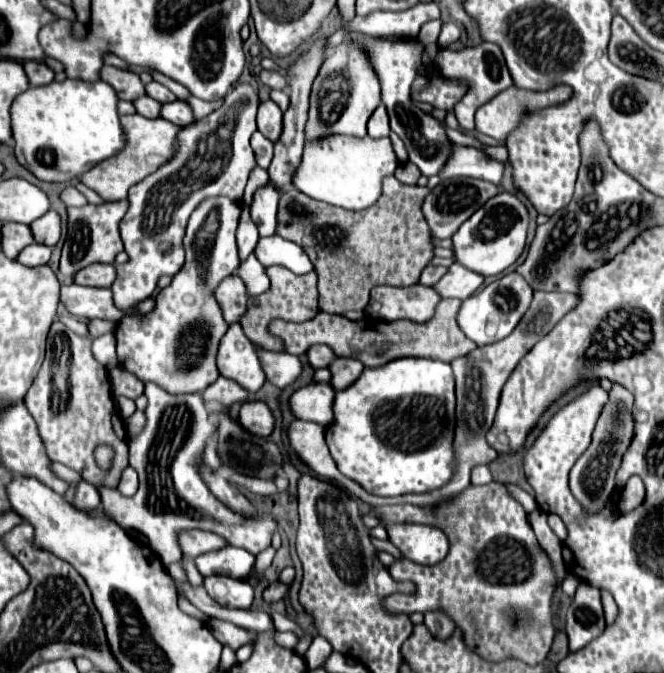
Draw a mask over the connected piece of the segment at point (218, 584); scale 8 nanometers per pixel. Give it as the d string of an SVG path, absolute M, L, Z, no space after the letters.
M207 575L203 577L203 587L223 607L249 609L253 603L253 587L241 579L227 575Z

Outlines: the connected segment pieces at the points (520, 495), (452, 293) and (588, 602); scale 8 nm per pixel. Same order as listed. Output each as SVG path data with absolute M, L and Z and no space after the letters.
M507 485L507 487L511 487L511 491L513 491L513 495L519 499L519 503L523 505L523 507L527 507L529 509L529 513L531 511L535 511L537 509L537 503L535 503L535 499L529 495L529 493L525 493L523 489L517 489L515 485Z
M455 261L449 267L447 275L435 285L435 289L441 297L467 299L483 285L483 281L485 281L483 275L477 275L475 271L467 271L467 267L461 267L461 263Z
M581 583L573 603L567 607L565 633L569 637L569 649L579 651L605 631L605 617L601 605L601 593L587 583Z

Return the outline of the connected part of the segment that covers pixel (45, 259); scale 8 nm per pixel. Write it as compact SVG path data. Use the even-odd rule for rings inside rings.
M31 243L29 247L25 247L21 251L21 255L17 257L19 263L27 265L27 267L39 267L39 265L47 265L51 259L51 247L45 247L41 243Z

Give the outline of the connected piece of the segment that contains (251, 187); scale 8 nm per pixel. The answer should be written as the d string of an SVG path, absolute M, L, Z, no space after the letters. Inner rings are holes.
M261 167L253 169L253 173L249 175L249 183L247 183L247 187L245 187L245 195L243 195L243 199L245 199L247 207L251 205L251 201L253 201L253 195L255 195L255 191L257 191L257 189L261 189L263 185L267 185L267 183L269 183L267 171L265 171L265 169L261 169Z

